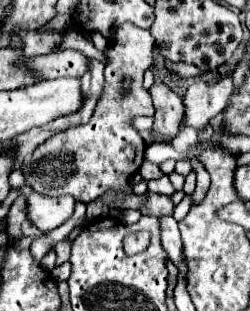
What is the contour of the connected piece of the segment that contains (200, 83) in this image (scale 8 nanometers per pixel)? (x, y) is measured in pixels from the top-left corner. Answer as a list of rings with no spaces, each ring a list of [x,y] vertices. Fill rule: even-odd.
[[[225,77],[219,83],[205,83],[203,79],[195,79],[183,97],[187,103],[185,123],[195,129],[203,129],[219,115],[219,111],[223,111],[223,103],[227,103],[227,95],[231,95],[231,91],[231,77]]]

